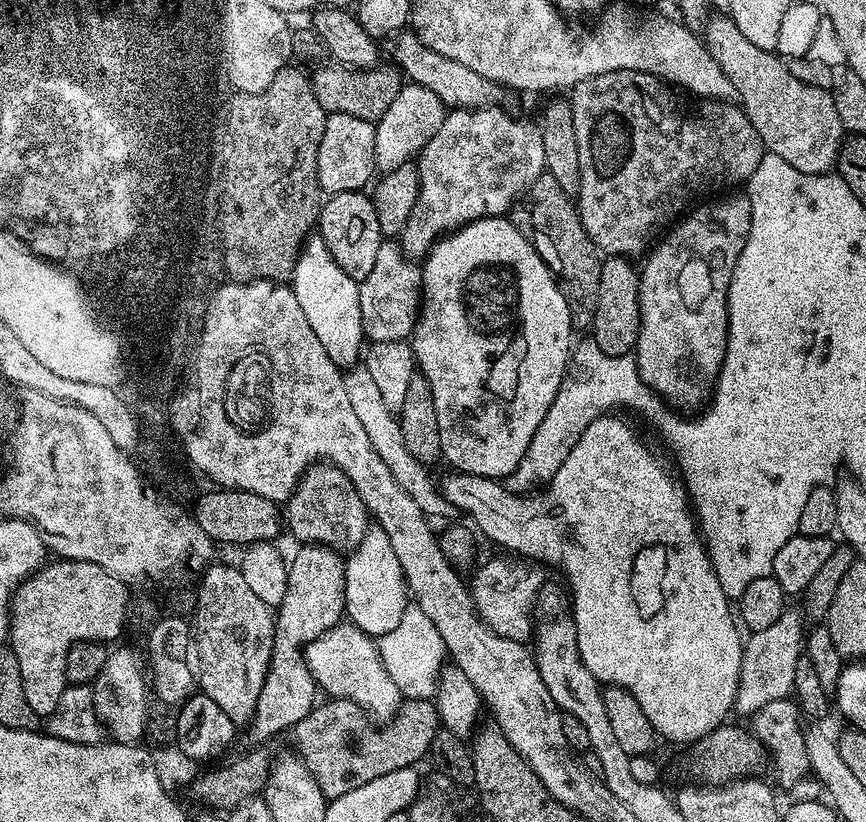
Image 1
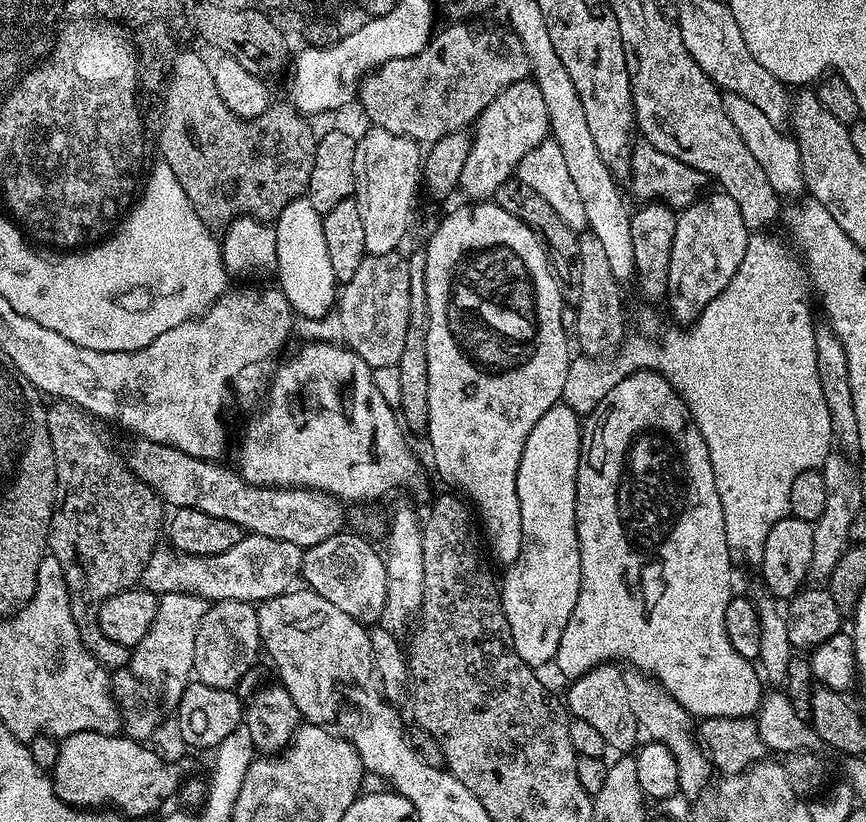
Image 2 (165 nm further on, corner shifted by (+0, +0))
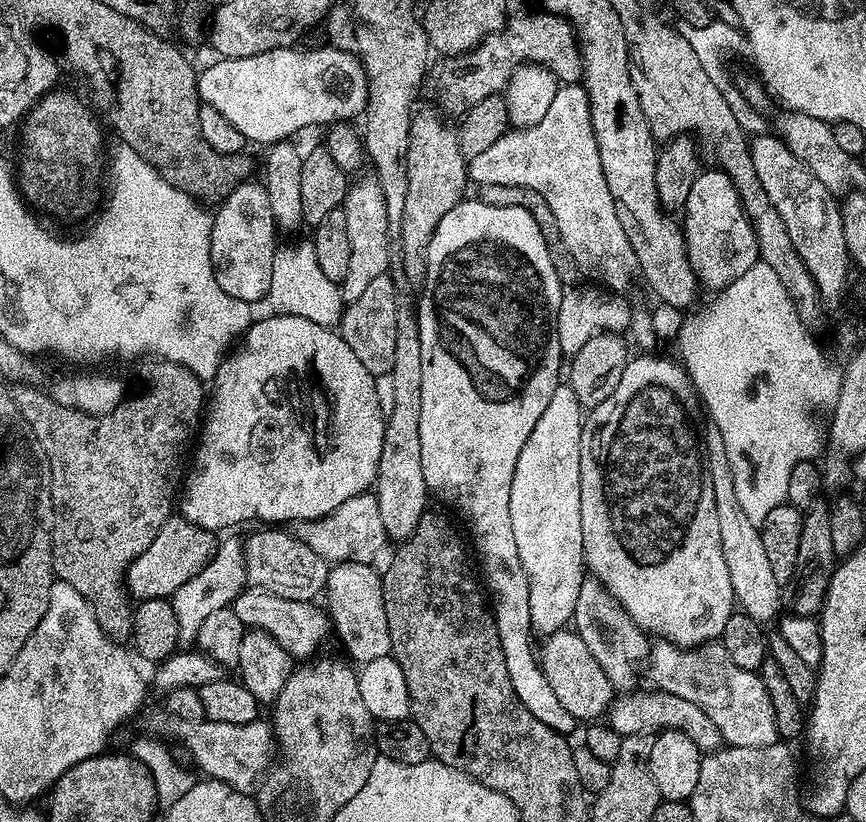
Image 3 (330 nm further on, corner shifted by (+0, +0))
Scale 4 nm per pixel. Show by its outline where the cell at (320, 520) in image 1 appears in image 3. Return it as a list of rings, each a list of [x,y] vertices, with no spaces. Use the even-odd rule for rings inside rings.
[[[353,558],[351,560],[341,560],[333,563],[327,569],[326,579],[326,611],[334,625],[334,632],[340,635],[345,648],[349,654],[357,660],[357,665],[369,664],[374,658],[385,656],[391,653],[390,630],[388,629],[388,619],[386,618],[386,606],[384,605],[384,581],[381,573],[375,572],[368,564],[363,564],[363,559]]]

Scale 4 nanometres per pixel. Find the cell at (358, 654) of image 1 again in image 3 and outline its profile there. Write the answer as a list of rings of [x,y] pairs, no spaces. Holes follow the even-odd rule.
[[[244,590],[236,597],[232,607],[245,627],[265,632],[296,660],[308,657],[328,632],[330,634],[329,628],[332,623],[327,611],[313,601],[284,599],[270,592]]]

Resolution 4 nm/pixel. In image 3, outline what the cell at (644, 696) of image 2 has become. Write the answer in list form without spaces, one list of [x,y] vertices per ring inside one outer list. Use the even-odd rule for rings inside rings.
[[[585,578],[578,590],[578,602],[574,613],[574,631],[582,638],[582,642],[586,642],[586,650],[590,650],[590,654],[594,654],[594,662],[598,662],[598,666],[602,666],[606,678],[610,678],[613,689],[634,689],[632,687],[636,684],[636,663],[643,658],[644,651],[647,650],[648,643],[650,643],[649,637],[633,623],[623,608],[606,594],[605,589],[601,588],[595,579]]]

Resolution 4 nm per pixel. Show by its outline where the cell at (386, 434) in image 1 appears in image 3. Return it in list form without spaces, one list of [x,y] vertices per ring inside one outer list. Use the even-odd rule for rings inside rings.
[[[277,247],[274,258],[273,281],[270,283],[267,299],[281,316],[297,316],[306,318],[323,328],[335,329],[343,318],[346,301],[341,285],[337,281],[326,278],[322,270],[318,270],[315,256],[305,254],[301,258],[292,248]]]

